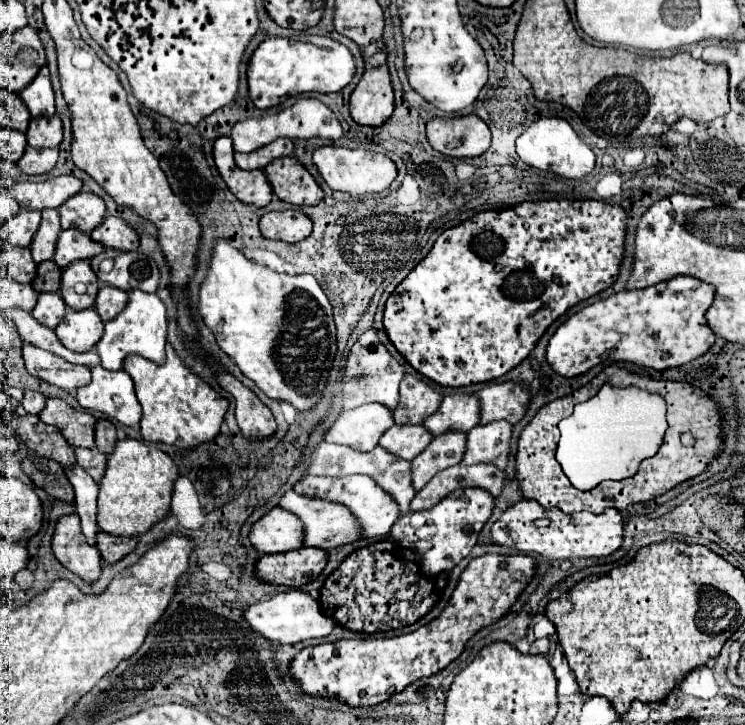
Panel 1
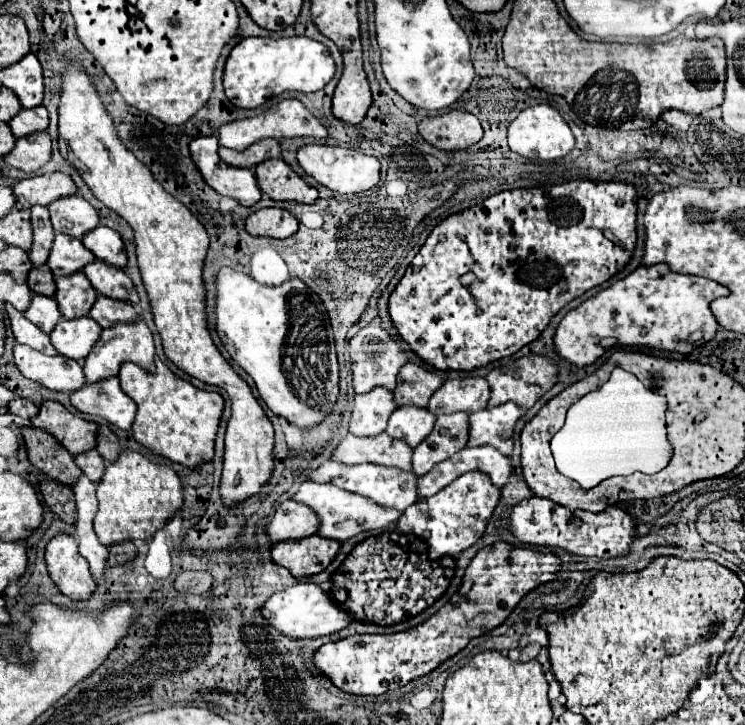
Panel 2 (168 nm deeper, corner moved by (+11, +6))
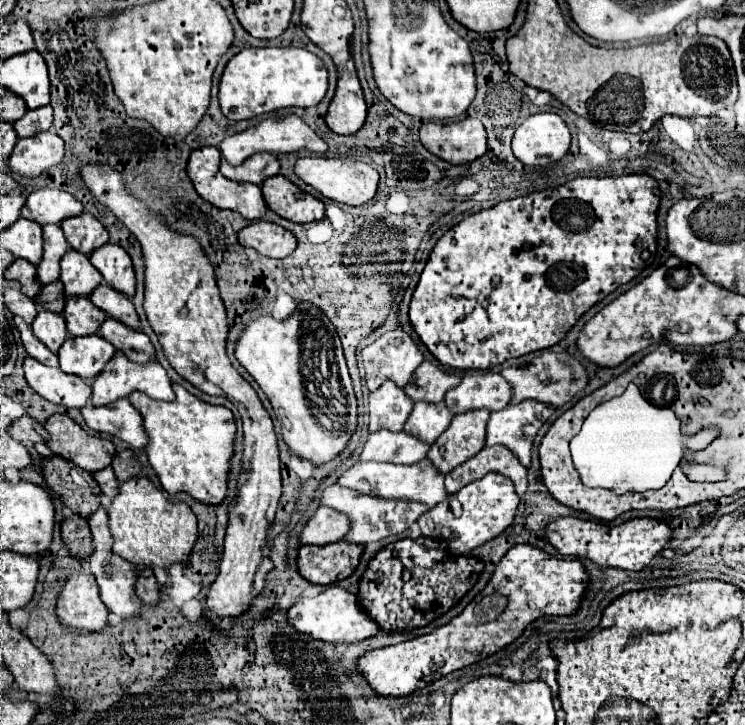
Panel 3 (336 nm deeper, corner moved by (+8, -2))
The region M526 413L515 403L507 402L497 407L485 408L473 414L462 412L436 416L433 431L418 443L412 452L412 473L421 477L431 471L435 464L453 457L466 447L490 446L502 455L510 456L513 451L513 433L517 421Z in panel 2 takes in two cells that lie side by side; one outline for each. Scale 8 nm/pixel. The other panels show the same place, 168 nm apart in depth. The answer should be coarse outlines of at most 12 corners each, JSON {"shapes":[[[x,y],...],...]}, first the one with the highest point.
{"shapes":[[[507,402],[469,414],[466,447],[509,457],[525,413]],[[469,414],[436,416],[433,431],[412,452],[421,477],[465,448]]]}

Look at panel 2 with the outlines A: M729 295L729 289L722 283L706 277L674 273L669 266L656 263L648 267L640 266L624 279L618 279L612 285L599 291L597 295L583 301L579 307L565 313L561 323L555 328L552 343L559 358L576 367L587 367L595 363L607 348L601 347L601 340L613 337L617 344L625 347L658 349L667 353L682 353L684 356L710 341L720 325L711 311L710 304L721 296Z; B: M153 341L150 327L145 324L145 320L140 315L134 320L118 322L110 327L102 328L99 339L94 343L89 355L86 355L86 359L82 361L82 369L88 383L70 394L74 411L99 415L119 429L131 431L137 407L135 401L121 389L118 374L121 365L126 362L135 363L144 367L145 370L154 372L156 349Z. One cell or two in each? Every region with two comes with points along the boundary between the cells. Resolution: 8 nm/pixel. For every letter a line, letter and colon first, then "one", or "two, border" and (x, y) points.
A: one
B: two, border (117, 376), (107, 376), (88, 382)

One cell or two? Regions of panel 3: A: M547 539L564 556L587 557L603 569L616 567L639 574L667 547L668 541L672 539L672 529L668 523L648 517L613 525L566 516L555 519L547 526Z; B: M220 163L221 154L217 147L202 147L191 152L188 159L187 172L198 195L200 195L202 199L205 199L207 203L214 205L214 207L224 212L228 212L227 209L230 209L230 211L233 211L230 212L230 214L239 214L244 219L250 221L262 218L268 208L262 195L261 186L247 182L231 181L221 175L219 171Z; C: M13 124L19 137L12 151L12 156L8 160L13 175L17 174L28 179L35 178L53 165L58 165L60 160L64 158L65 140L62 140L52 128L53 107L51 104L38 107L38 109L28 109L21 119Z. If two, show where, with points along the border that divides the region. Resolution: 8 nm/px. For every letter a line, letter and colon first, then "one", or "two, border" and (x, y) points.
A: one
B: one
C: two, border (51, 128), (35, 134), (19, 138)

